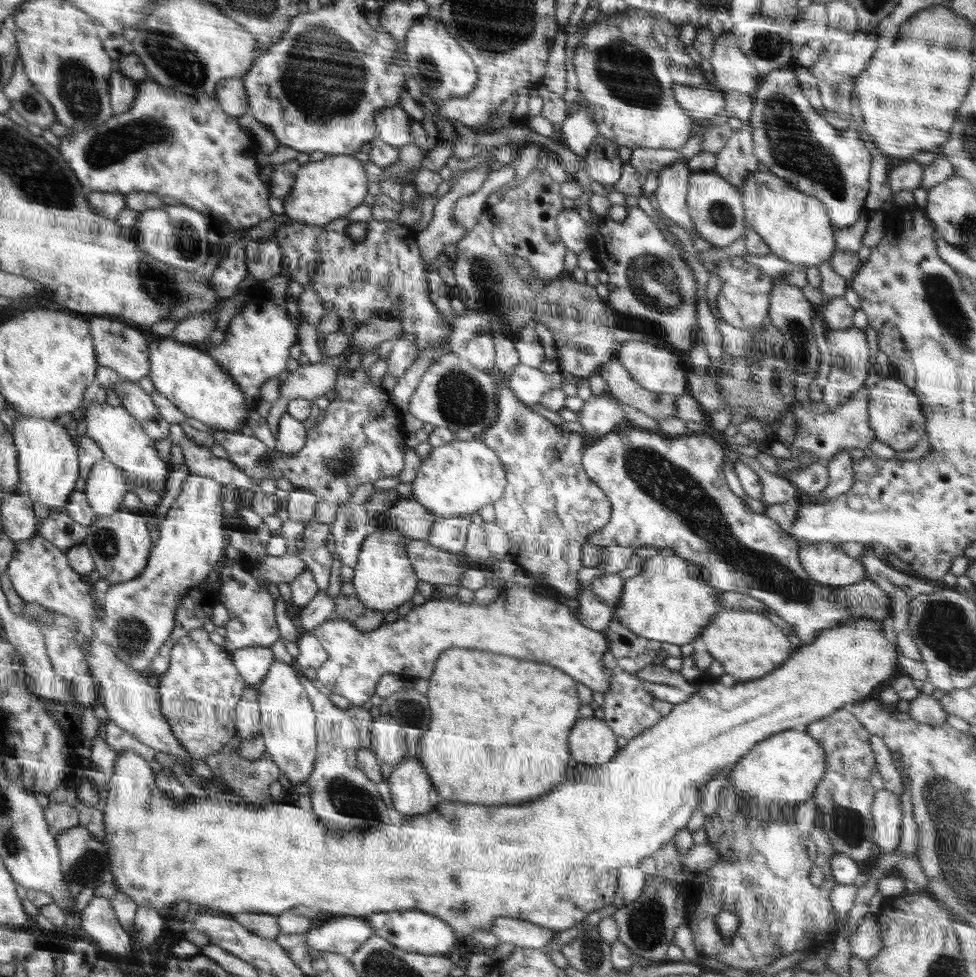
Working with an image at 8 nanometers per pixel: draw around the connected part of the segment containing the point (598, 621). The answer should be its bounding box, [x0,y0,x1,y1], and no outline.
[575,586,613,632]

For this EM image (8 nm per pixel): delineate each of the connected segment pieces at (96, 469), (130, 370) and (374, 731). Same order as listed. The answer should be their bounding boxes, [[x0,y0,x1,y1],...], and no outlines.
[[82,458,128,515],[90,316,150,381],[370,715,406,765]]

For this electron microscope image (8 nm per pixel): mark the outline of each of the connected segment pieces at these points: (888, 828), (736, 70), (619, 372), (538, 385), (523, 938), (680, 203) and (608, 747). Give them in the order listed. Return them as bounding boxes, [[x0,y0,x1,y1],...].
[[871,789,902,856],[708,34,760,94],[598,358,676,418],[486,362,566,405],[490,917,556,949],[655,162,698,237],[569,718,618,764]]

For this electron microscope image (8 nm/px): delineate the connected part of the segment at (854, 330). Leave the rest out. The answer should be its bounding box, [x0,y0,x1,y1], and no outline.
[822,327,873,408]

